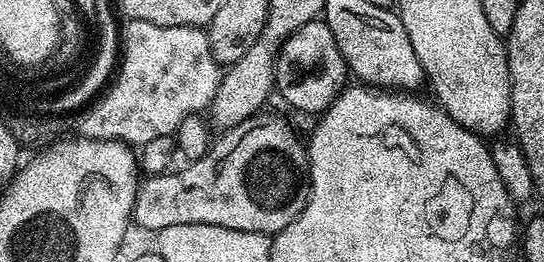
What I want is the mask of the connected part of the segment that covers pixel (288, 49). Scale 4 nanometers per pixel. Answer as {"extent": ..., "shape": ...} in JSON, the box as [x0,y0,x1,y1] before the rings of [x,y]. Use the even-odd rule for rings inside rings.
{"extent":[275,18,347,114],"shape":[[[318,18],[299,26],[282,42],[277,54],[277,79],[275,92],[282,96],[297,112],[320,114],[331,107],[342,88],[346,87],[347,69],[339,46],[335,46],[335,34]]]}

